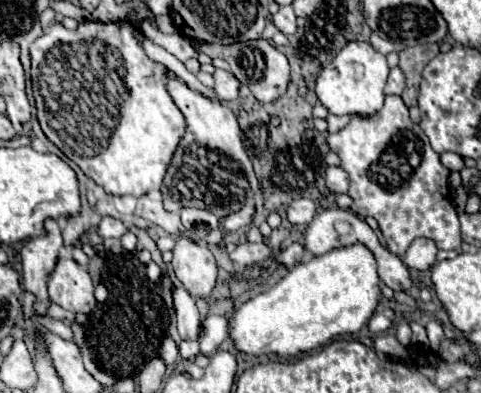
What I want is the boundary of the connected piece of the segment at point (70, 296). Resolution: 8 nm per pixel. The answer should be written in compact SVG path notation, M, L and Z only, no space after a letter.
M63 257L57 259L57 265L49 275L49 299L73 313L93 313L97 305L89 273L83 271L73 259Z

